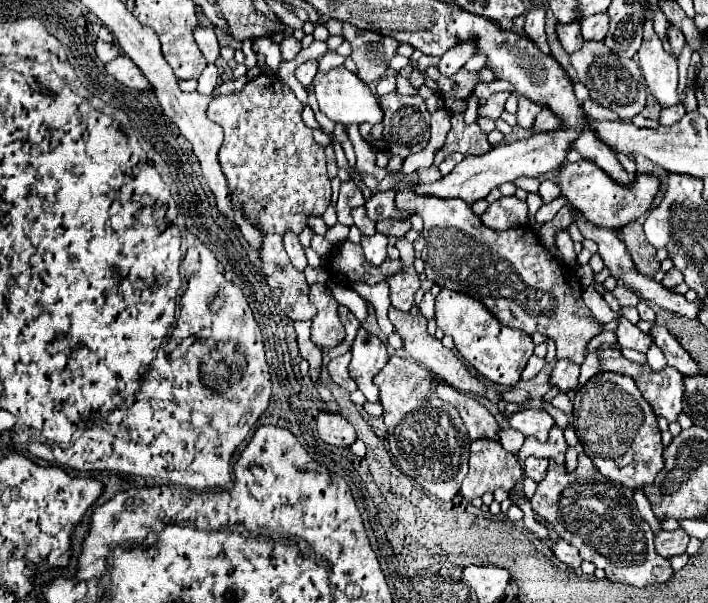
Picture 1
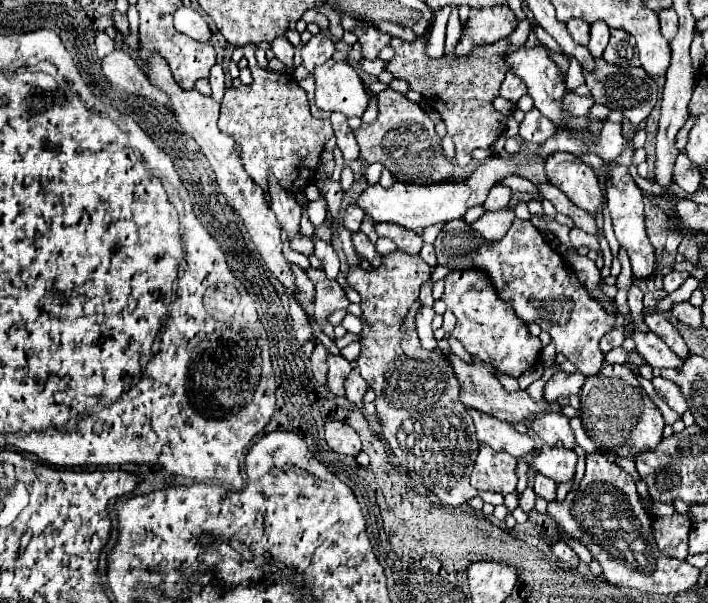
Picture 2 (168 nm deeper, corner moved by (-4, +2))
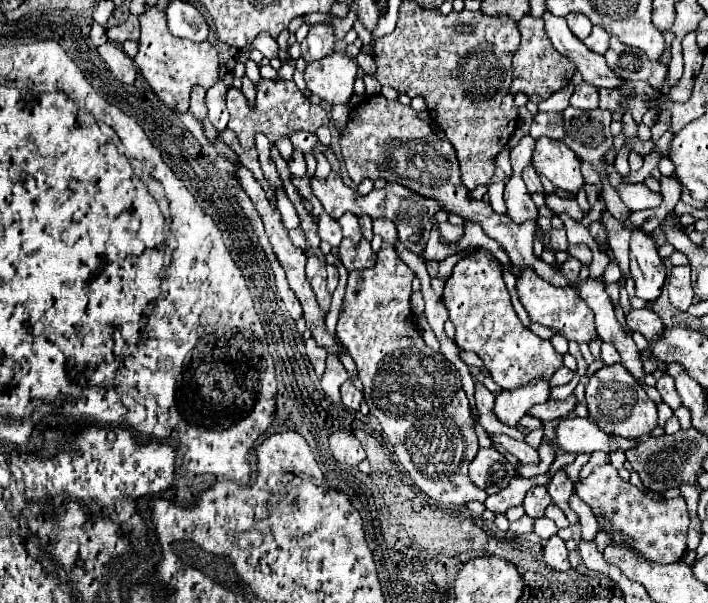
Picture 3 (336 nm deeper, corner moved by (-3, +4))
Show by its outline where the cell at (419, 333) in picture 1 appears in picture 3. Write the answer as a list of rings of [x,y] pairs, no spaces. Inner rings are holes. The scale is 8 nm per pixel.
[[[570,394],[566,400],[558,400],[558,402],[548,400],[546,404],[536,404],[528,414],[536,416],[536,418],[540,418],[544,422],[548,422],[548,420],[562,420],[570,412],[574,412],[576,406],[578,406],[578,400],[576,400],[574,394]]]

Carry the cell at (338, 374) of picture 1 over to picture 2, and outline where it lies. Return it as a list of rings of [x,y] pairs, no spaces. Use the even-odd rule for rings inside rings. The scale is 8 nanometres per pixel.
[[[329,354],[327,366],[329,366],[329,374],[327,374],[327,386],[329,386],[329,390],[335,396],[343,396],[345,394],[343,382],[345,382],[345,378],[351,372],[351,362],[347,358],[343,358],[341,354],[337,354],[337,356]]]

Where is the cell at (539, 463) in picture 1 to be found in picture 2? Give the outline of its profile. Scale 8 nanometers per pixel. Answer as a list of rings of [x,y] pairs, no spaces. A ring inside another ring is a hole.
[[[533,472],[533,490],[537,496],[551,500],[551,498],[555,498],[555,488],[557,488],[557,484],[551,482],[551,478],[547,478],[539,472]]]

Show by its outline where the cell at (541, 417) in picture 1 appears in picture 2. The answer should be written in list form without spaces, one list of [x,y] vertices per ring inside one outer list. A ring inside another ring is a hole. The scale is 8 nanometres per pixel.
[[[557,410],[535,416],[533,420],[527,420],[525,426],[547,446],[555,446],[557,442],[563,442],[563,446],[573,448],[575,444],[575,436],[569,426],[569,418]]]

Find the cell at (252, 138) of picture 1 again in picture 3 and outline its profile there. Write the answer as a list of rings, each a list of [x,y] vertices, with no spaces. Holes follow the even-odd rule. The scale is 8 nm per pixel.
[[[262,80],[256,86],[256,92],[256,108],[248,106],[246,96],[238,88],[230,88],[226,95],[226,106],[230,110],[228,128],[234,130],[244,148],[254,148],[254,134],[258,132],[266,134],[268,140],[274,144],[278,138],[286,138],[292,132],[316,132],[320,126],[328,124],[326,110],[320,104],[312,104],[308,98],[304,98],[292,80]]]

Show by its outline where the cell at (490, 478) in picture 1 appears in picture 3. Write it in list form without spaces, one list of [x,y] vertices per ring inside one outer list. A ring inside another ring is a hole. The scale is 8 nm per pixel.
[[[492,446],[480,448],[474,462],[470,464],[470,480],[486,494],[496,494],[504,490],[514,476],[514,466]]]

